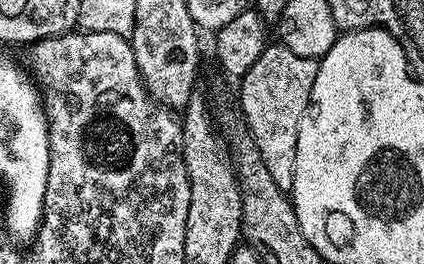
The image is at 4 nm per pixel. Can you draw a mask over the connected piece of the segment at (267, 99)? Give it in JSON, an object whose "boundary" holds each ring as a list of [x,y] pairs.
{"boundary":[[[282,44],[266,45],[265,51],[251,64],[251,68],[239,80],[241,102],[239,109],[249,126],[251,136],[263,156],[263,164],[271,171],[271,180],[286,192],[292,191],[295,180],[295,144],[299,140],[299,120],[315,84],[318,59],[296,55]]]}

